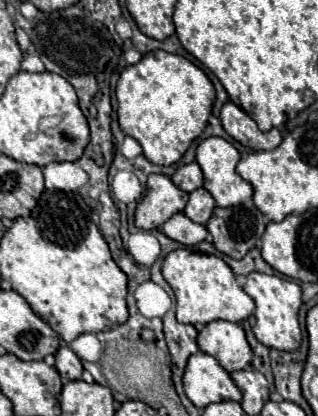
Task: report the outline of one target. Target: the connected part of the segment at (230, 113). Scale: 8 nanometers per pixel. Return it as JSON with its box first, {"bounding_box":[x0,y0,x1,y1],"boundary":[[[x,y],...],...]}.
{"bounding_box":[220,102,282,150],"boundary":[[[226,102],[222,112],[220,112],[220,120],[224,130],[242,146],[252,148],[252,150],[274,150],[280,140],[282,134],[278,128],[272,128],[270,132],[262,132],[256,122],[242,110],[238,108],[234,102]]]}

